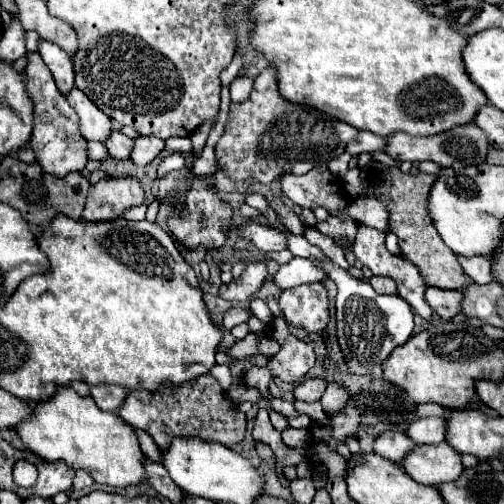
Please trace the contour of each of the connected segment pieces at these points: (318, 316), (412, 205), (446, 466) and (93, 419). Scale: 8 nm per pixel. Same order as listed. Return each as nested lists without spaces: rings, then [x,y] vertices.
[[[307,283],[285,289],[277,299],[289,325],[305,333],[325,331],[329,323],[329,297],[323,283]]]
[[[369,163],[361,169],[361,177],[365,181],[365,197],[381,199],[387,205],[389,213],[389,227],[387,231],[393,231],[399,239],[401,253],[405,259],[409,259],[421,273],[421,277],[431,287],[439,289],[459,289],[465,287],[463,269],[455,257],[455,253],[437,237],[437,231],[433,231],[433,223],[429,221],[429,215],[425,211],[425,195],[429,191],[429,185],[437,179],[437,175],[427,173],[403,173],[399,167],[387,167],[383,163]]]
[[[447,443],[439,445],[417,445],[413,447],[401,467],[409,477],[423,485],[439,485],[445,481],[453,481],[461,475],[461,455],[451,449]]]
[[[59,385],[53,397],[35,403],[33,413],[17,425],[15,433],[25,449],[43,461],[65,461],[73,469],[85,469],[97,483],[127,487],[145,481],[145,471],[141,469],[143,455],[133,427],[125,425],[115,413],[97,409],[91,397],[81,397],[67,385]]]

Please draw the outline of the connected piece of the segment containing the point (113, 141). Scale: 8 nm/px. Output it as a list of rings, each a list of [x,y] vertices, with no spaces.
[[[111,131],[111,135],[103,141],[109,151],[109,157],[115,159],[129,159],[129,149],[133,147],[133,139],[125,137],[121,131]]]

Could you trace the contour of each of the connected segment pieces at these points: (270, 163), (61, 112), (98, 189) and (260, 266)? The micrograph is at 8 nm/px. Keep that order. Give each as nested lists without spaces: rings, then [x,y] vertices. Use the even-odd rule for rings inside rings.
[[[265,69],[261,75],[255,77],[253,91],[247,101],[231,103],[227,113],[227,125],[223,135],[215,145],[215,159],[217,171],[223,171],[231,181],[257,181],[257,183],[271,183],[273,179],[281,177],[281,173],[307,173],[313,165],[327,165],[331,159],[339,157],[345,151],[345,145],[357,135],[353,127],[335,117],[325,117],[325,113],[317,113],[317,109],[309,109],[305,105],[293,105],[285,101],[277,93],[273,69]]]
[[[27,53],[25,57],[25,85],[33,101],[33,133],[29,145],[35,151],[37,163],[41,165],[41,169],[45,169],[45,173],[51,173],[55,177],[63,177],[63,173],[69,171],[83,171],[87,163],[87,147],[85,139],[77,133],[77,113],[73,113],[73,109],[65,101],[65,95],[57,93],[53,75],[41,61],[41,55]]]
[[[115,177],[99,179],[89,187],[87,203],[83,209],[83,217],[87,221],[103,221],[119,217],[121,211],[133,205],[143,203],[143,187],[135,177]]]
[[[263,261],[251,263],[245,267],[245,271],[237,281],[231,281],[229,285],[219,287],[219,297],[227,301],[233,301],[233,299],[245,301],[265,283],[265,279],[267,279],[267,265]]]

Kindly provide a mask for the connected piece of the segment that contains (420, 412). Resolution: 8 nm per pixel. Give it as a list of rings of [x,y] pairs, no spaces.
[[[421,403],[415,407],[415,415],[417,417],[429,417],[429,415],[437,415],[441,417],[445,413],[445,407],[439,407],[439,405],[431,405],[431,403]]]

